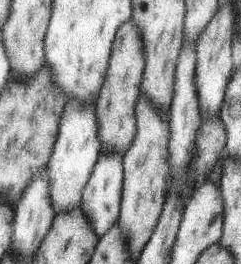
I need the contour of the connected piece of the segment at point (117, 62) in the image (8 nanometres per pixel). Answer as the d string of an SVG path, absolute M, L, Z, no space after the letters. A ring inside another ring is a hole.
M131 21L123 23L118 29L113 43L112 59L109 61L108 75L102 85L100 96L94 103L101 149L107 153L124 156L137 135L137 102L141 97L141 81L145 71L145 45L142 42L138 25Z

